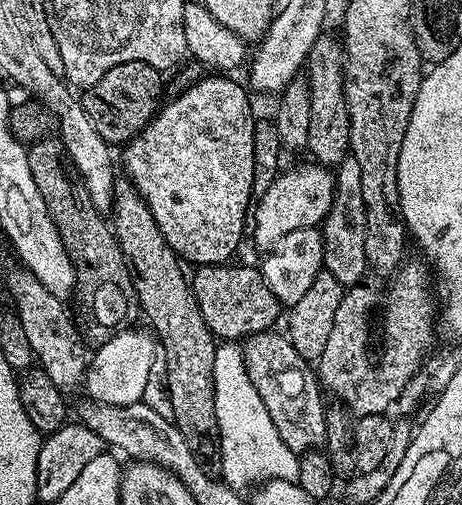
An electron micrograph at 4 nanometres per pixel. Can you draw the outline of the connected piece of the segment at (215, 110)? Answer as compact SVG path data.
M221 73L208 75L184 88L171 103L166 102L147 126L124 144L124 174L143 197L147 209L151 209L151 217L155 217L155 225L159 225L159 233L163 233L169 248L182 260L190 259L193 265L225 265L236 253L241 234L244 231L246 234L247 216L255 195L254 120L249 119L249 99L244 86L241 88L233 77Z

